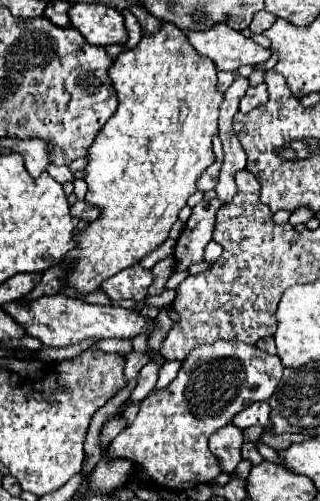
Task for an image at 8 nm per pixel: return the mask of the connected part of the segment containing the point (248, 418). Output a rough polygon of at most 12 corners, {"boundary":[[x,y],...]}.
{"boundary":[[266,401],[252,403],[232,423],[240,429],[266,427],[270,407]]}

